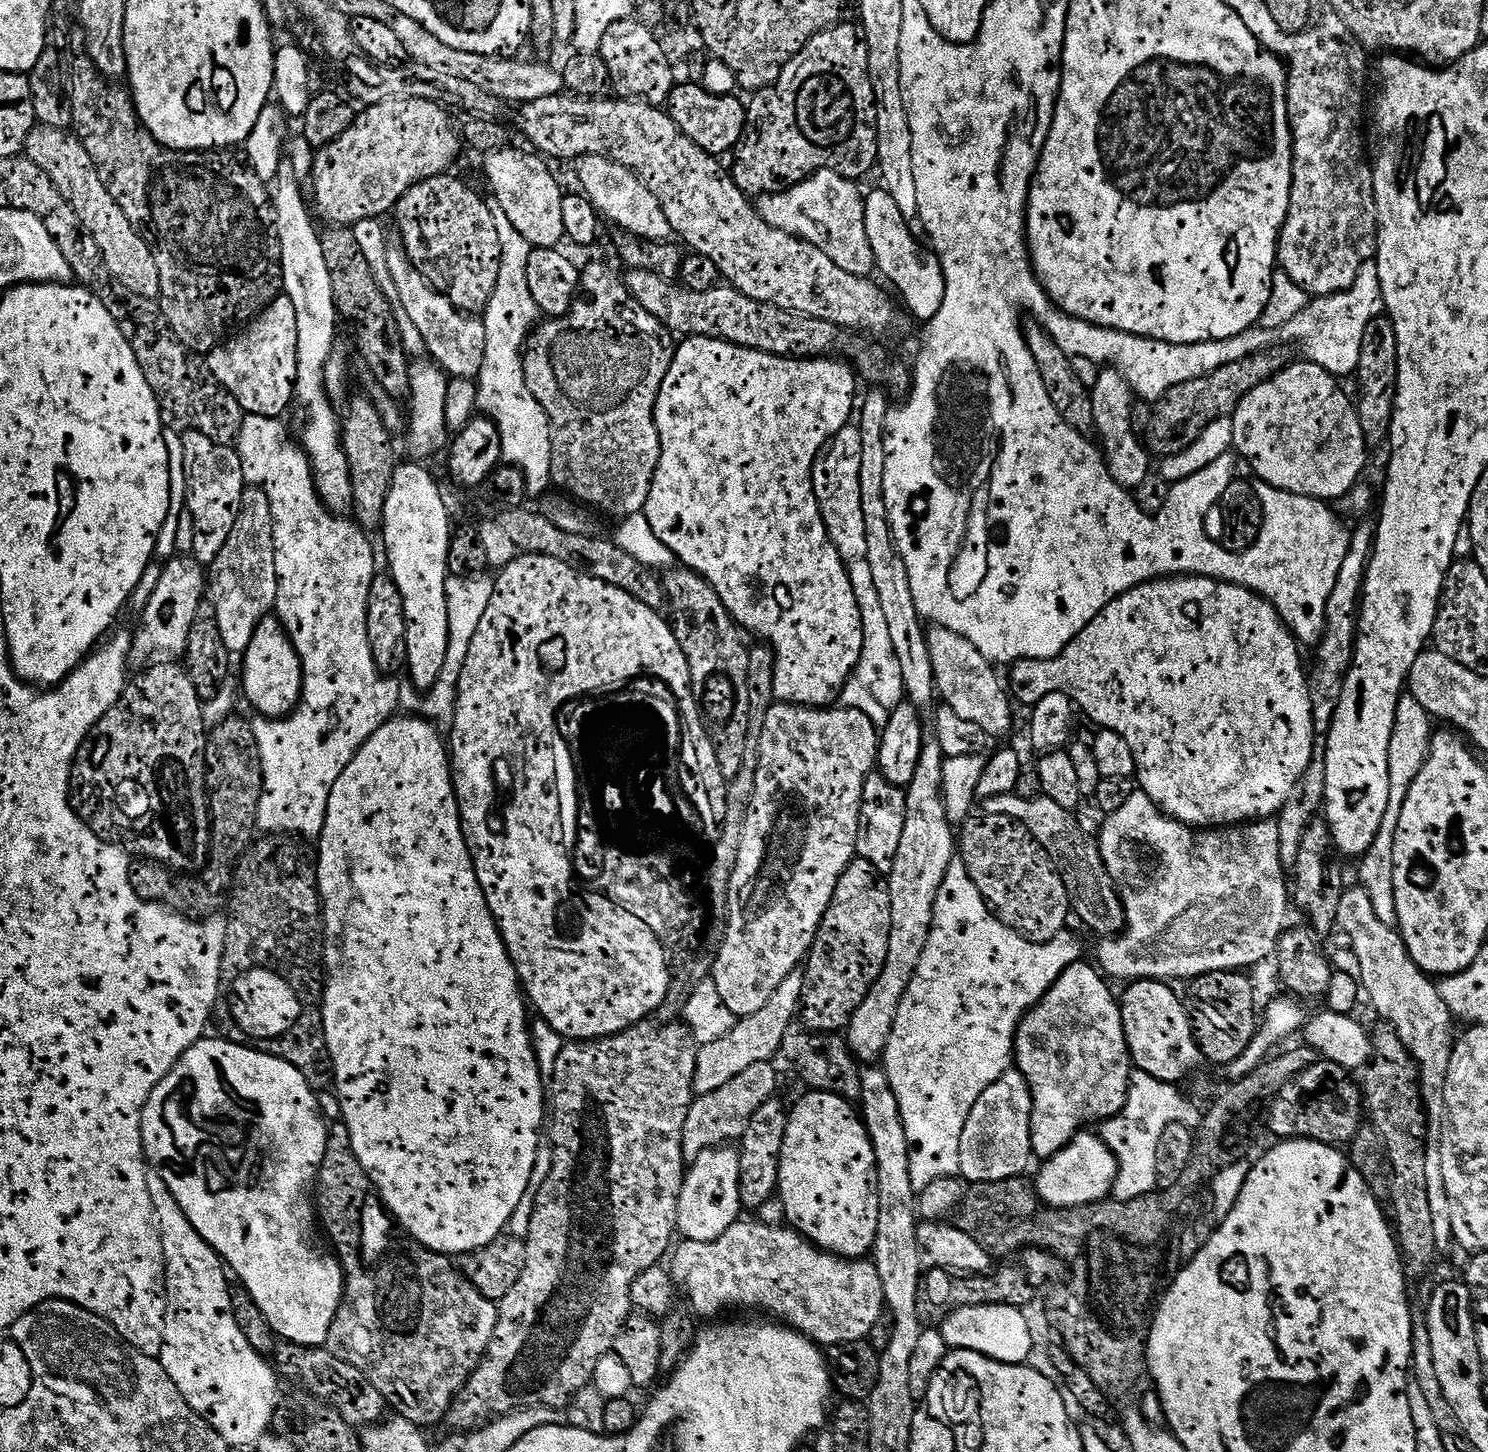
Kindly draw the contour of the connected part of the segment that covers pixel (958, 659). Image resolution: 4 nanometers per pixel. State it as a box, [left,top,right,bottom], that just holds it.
[927,626,1013,736]

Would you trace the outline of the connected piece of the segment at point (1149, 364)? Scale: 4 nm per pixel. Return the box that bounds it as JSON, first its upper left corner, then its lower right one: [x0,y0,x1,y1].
[1103,330,1254,402]

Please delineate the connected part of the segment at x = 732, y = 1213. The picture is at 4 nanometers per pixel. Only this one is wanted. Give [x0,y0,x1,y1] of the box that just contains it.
[676,1146,741,1240]

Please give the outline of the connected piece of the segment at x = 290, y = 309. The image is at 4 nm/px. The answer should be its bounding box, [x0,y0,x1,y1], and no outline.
[206,294,298,417]

